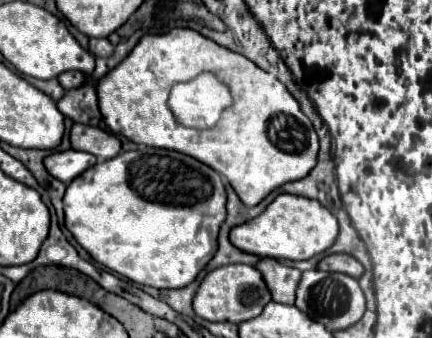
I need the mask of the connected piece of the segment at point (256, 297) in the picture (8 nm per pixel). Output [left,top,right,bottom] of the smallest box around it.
[193,264,271,322]

